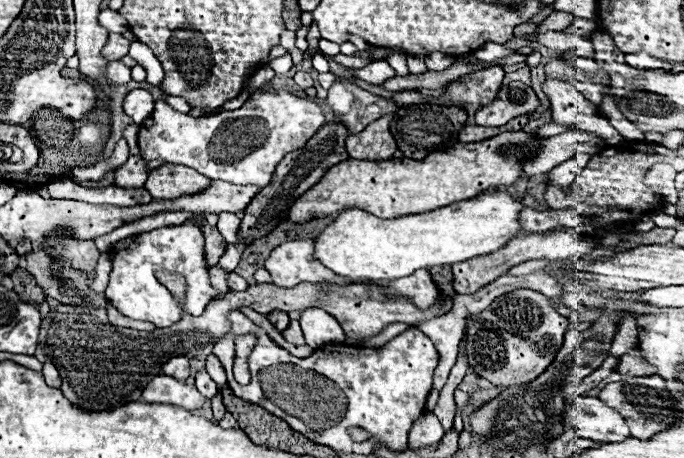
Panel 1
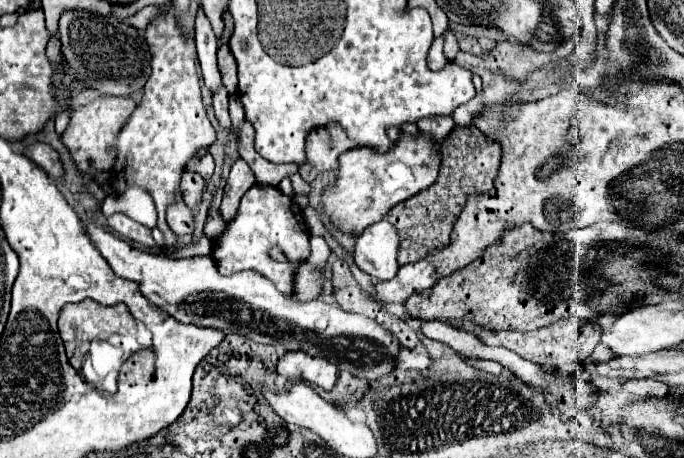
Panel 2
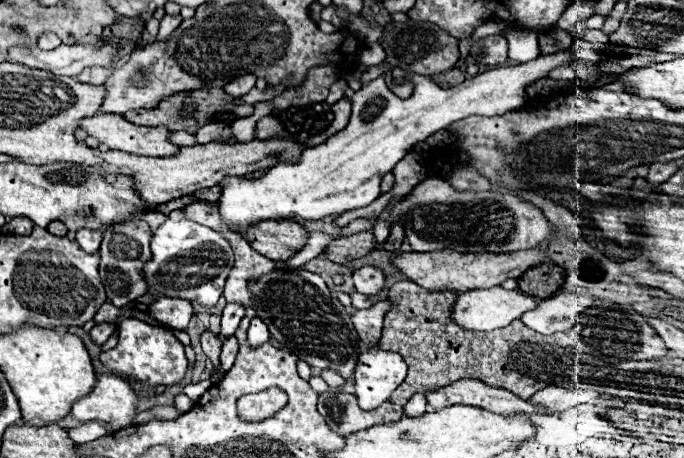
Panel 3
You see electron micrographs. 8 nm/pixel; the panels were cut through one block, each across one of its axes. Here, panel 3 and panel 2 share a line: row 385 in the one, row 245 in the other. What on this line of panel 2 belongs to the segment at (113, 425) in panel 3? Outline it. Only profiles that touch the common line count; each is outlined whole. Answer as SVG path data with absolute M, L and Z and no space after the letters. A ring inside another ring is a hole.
M88 224L86 232L116 276L138 282L144 298L178 322L216 328L224 334L242 334L260 344L282 344L290 352L302 350L310 352L310 356L318 356L320 350L320 356L334 360L340 372L348 370L362 380L378 380L396 366L400 344L394 334L366 316L342 310L336 302L298 302L296 296L282 296L282 292L258 272L222 276L208 256L180 260L158 256L130 246L98 224Z

